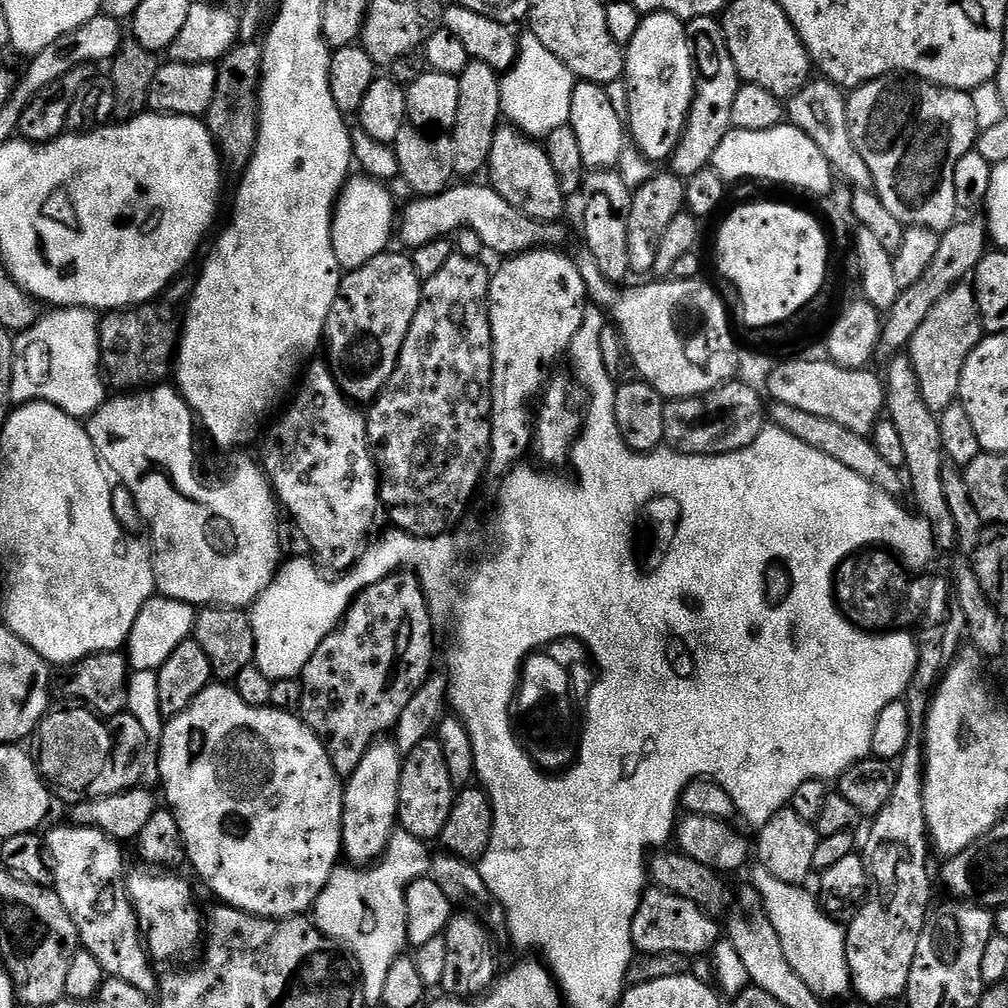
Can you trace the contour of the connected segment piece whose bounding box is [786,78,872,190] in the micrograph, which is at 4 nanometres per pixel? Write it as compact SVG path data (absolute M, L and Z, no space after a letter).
M827 78L809 79L802 90L787 97L786 116L795 128L802 129L814 142L818 142L818 148L826 154L826 158L832 164L837 173L840 172L853 184L853 189L871 189L872 175L870 166L862 159L862 154L854 146L850 138L850 126L848 125L848 102L845 93L837 85Z

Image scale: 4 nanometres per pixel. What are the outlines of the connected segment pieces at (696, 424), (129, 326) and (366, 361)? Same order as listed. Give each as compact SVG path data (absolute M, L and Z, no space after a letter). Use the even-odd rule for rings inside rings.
M740 383L721 384L705 396L667 401L664 405L667 447L687 456L724 456L750 447L766 427L765 397L760 397L750 385Z
M180 278L167 289L165 298L157 298L148 301L147 304L138 304L123 310L112 310L100 321L100 359L102 361L102 372L107 383L112 384L116 390L144 390L149 386L159 385L169 379L174 368L174 361L178 355L180 338L182 335L182 312L176 309L176 304L183 305L188 297L192 295L194 287L191 279Z
M392 251L380 252L370 262L341 275L338 294L324 327L327 363L345 396L360 406L371 405L387 386L420 305L422 281L414 270L411 255Z

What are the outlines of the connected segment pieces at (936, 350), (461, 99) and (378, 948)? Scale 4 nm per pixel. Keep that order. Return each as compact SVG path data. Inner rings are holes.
M968 282L948 291L938 306L930 310L926 322L918 326L918 334L914 334L910 345L910 355L922 398L932 412L941 414L958 400L966 358L970 358L970 354L979 346L985 332L984 323L980 321L975 287Z
M472 60L460 75L460 93L458 94L458 118L450 129L450 135L456 147L455 173L462 178L488 167L488 155L494 146L494 134L501 127L500 81L501 73L486 66L480 60Z
M397 830L392 833L383 857L371 866L335 868L315 902L316 927L347 948L360 965L365 1005L381 1003L386 973L408 944L406 890L416 879L428 876L430 852L424 848L427 848L425 841Z

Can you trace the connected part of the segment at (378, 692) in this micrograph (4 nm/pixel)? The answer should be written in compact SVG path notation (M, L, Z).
M407 570L389 572L386 578L374 582L374 586L360 589L339 626L306 662L299 677L304 693L298 715L324 744L334 770L342 778L352 776L354 770L358 770L358 762L362 762L373 744L383 737L380 736L383 732L391 733L395 729L410 698L414 698L428 677L433 675L432 659L436 656L436 644L432 641L432 623L434 617L428 609L428 598L420 579Z

